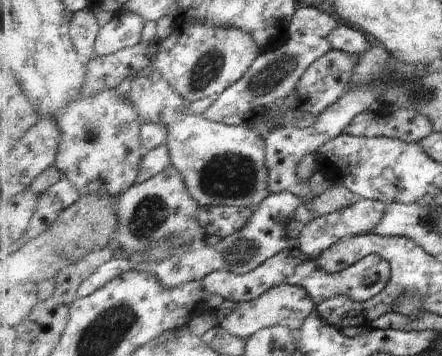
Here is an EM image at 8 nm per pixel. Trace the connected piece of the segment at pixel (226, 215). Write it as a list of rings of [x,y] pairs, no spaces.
[[[202,206],[198,209],[198,222],[208,236],[226,238],[245,228],[254,211],[252,207]]]

